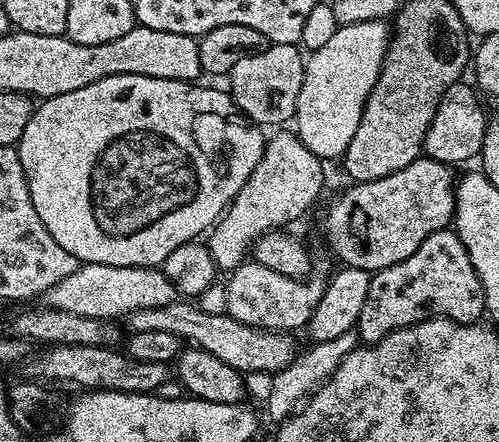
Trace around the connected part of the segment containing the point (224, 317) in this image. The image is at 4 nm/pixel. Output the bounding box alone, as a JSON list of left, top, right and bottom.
[128,300,296,376]

